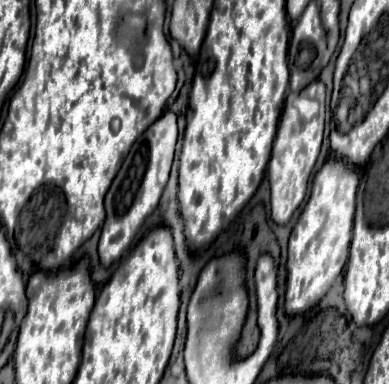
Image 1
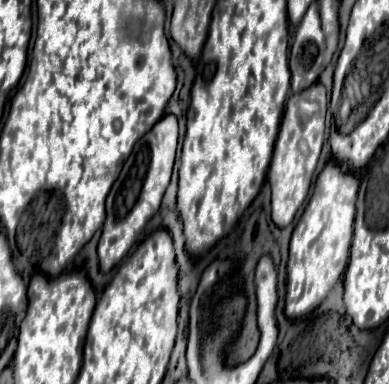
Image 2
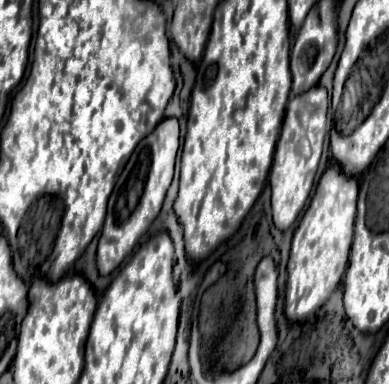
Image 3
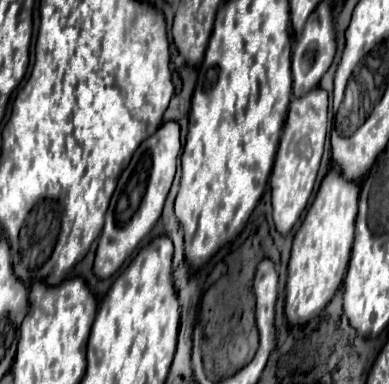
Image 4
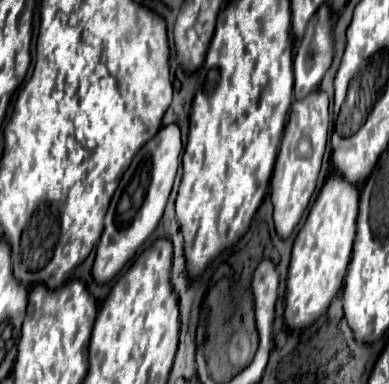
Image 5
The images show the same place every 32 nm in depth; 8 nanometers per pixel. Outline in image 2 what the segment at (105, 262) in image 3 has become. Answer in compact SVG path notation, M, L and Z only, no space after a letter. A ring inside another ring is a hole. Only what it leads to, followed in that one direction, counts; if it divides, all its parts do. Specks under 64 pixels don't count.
M168 114L160 122L156 122L156 128L152 128L148 136L142 136L136 142L136 148L124 162L124 168L106 200L106 222L98 242L98 264L102 272L110 272L130 252L130 248L136 244L138 236L150 222L150 218L160 210L162 196L170 184L176 146L178 146L178 120L176 116Z

